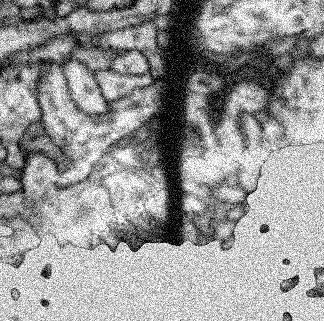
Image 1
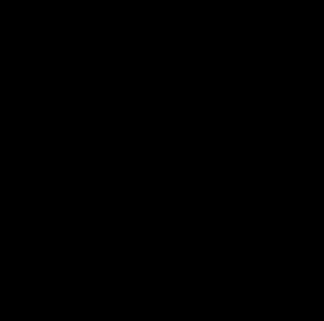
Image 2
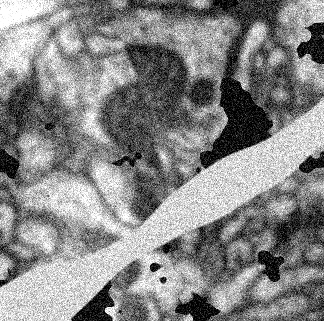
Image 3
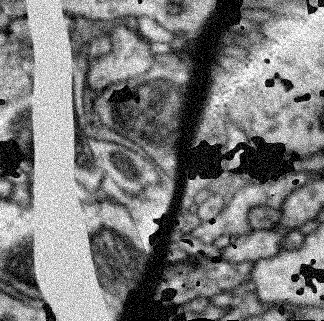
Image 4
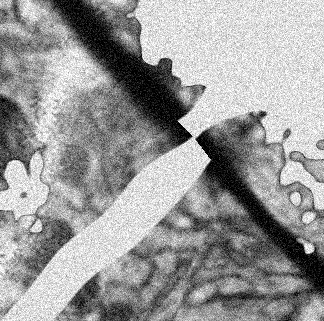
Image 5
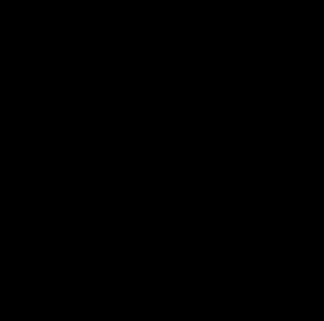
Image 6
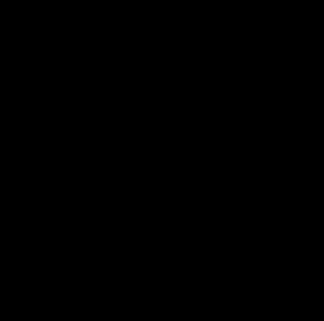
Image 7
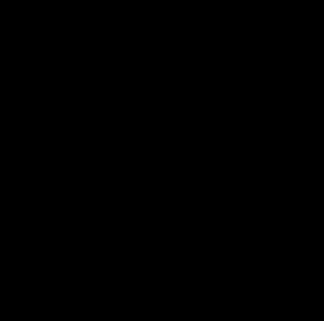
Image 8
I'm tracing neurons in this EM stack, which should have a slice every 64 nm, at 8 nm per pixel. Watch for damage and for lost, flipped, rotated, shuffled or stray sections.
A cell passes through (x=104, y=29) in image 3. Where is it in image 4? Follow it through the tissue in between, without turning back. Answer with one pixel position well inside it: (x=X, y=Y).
(x=150, y=29)

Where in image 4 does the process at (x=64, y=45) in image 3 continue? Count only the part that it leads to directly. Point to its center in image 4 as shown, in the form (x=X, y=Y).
(x=130, y=58)

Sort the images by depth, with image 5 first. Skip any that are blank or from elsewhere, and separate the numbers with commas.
5, 4, 1, 3

